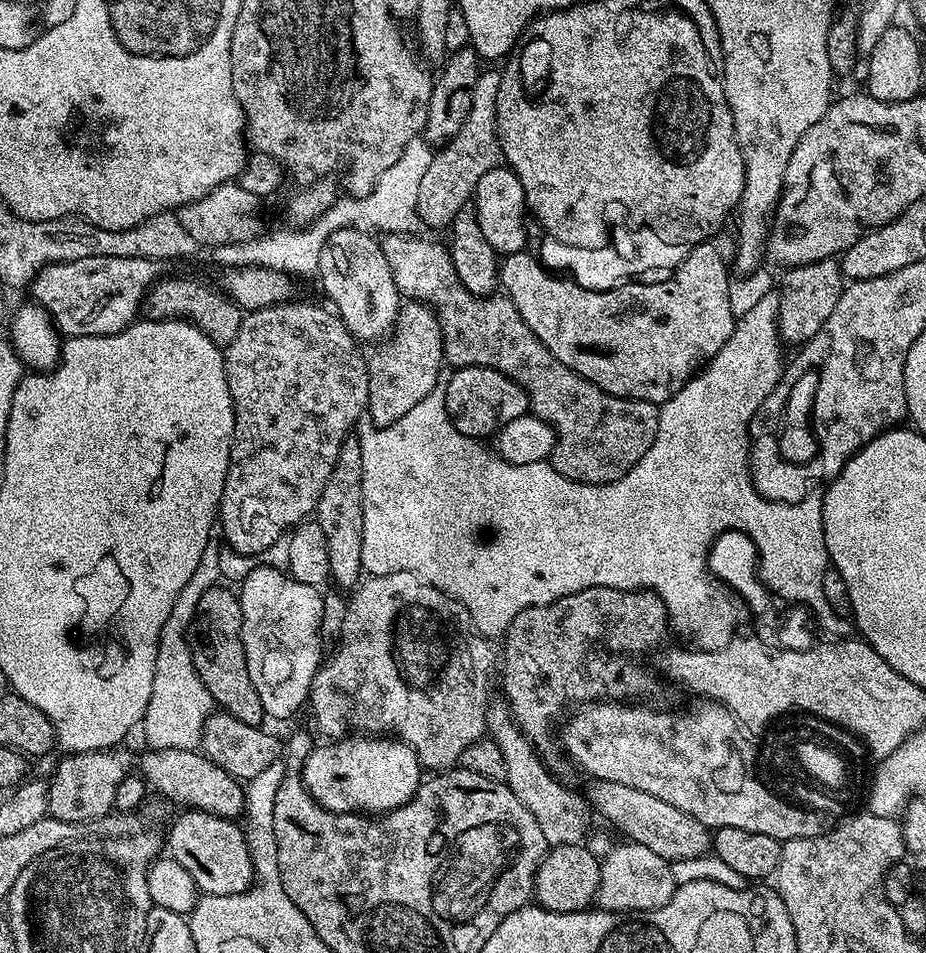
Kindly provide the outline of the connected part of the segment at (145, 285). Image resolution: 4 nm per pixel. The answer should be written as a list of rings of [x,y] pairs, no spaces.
[[[109,256],[48,264],[32,278],[31,299],[46,309],[61,337],[118,334],[141,315],[148,291],[161,279],[160,267],[159,260]]]

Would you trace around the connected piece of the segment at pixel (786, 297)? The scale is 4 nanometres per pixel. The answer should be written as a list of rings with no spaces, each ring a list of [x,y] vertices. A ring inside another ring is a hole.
[[[835,259],[819,260],[787,269],[784,281],[778,285],[780,305],[778,306],[778,330],[783,343],[807,345],[808,341],[822,330],[826,318],[838,306],[838,298],[846,287],[846,277]]]

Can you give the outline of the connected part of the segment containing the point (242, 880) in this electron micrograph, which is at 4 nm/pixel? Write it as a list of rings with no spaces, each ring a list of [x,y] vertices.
[[[195,810],[181,812],[168,834],[168,844],[172,847],[170,856],[184,867],[190,878],[194,878],[197,889],[210,896],[233,896],[251,888],[254,873],[245,829],[235,819]]]

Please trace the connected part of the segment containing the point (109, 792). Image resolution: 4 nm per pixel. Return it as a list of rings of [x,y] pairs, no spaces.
[[[121,750],[99,752],[73,752],[65,755],[64,761],[50,776],[48,786],[49,808],[47,815],[68,823],[88,823],[102,818],[114,808],[114,793],[124,776],[129,775],[128,756]]]

